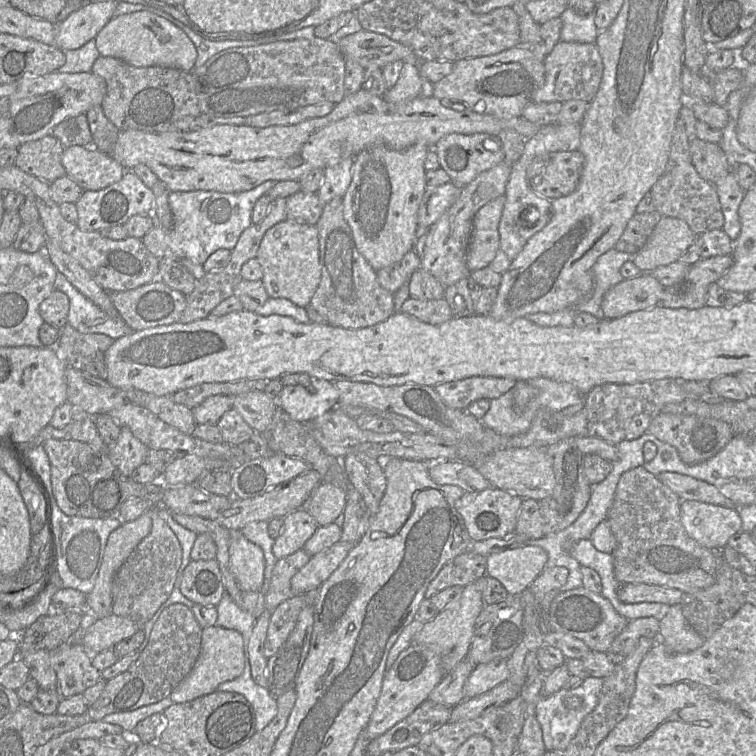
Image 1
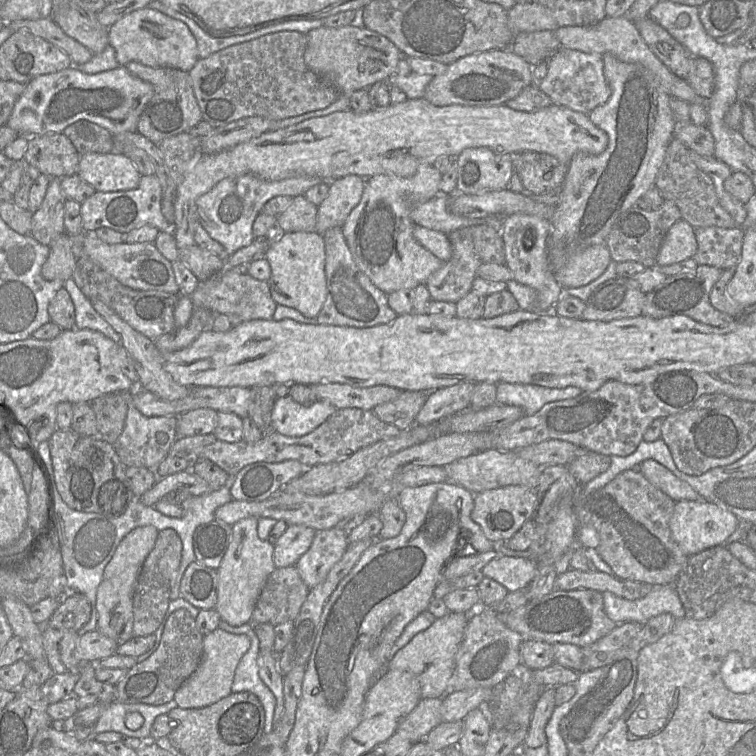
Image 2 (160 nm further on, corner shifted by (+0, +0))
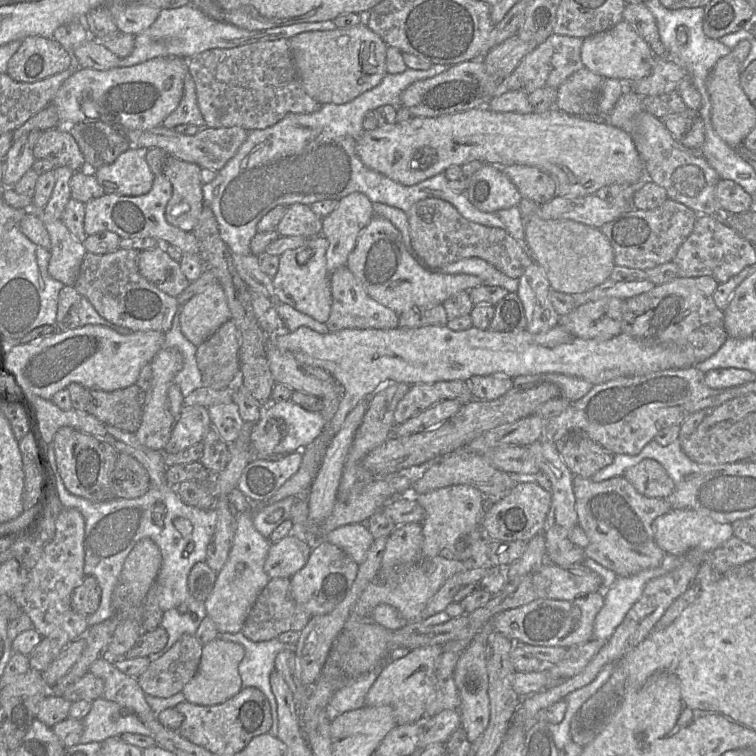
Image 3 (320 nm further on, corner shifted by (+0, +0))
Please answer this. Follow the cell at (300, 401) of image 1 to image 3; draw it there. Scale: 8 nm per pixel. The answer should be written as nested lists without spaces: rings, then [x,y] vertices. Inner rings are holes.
[[[292,400],[270,403],[262,408],[260,419],[252,425],[251,441],[258,459],[277,459],[301,451],[312,443],[327,425],[322,413],[309,412]]]

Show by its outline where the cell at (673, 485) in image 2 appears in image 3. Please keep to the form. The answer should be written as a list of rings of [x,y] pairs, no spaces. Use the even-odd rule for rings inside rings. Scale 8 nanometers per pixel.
[[[644,459],[623,475],[639,492],[649,498],[669,498],[675,485],[663,466],[653,459]]]

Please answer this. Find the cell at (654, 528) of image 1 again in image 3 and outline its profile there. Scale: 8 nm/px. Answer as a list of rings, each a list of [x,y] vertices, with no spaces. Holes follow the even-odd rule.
[[[574,475],[572,484],[578,525],[589,540],[584,548],[587,558],[613,571],[618,577],[631,576],[661,564],[666,553],[655,542],[652,523],[672,509],[667,499],[640,494],[624,476],[594,482],[591,478]]]

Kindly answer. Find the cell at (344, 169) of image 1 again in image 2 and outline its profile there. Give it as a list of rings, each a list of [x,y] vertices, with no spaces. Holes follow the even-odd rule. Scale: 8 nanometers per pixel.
[[[347,175],[330,181],[328,195],[318,206],[316,232],[323,235],[331,228],[344,225],[361,200],[365,180],[357,175]]]

